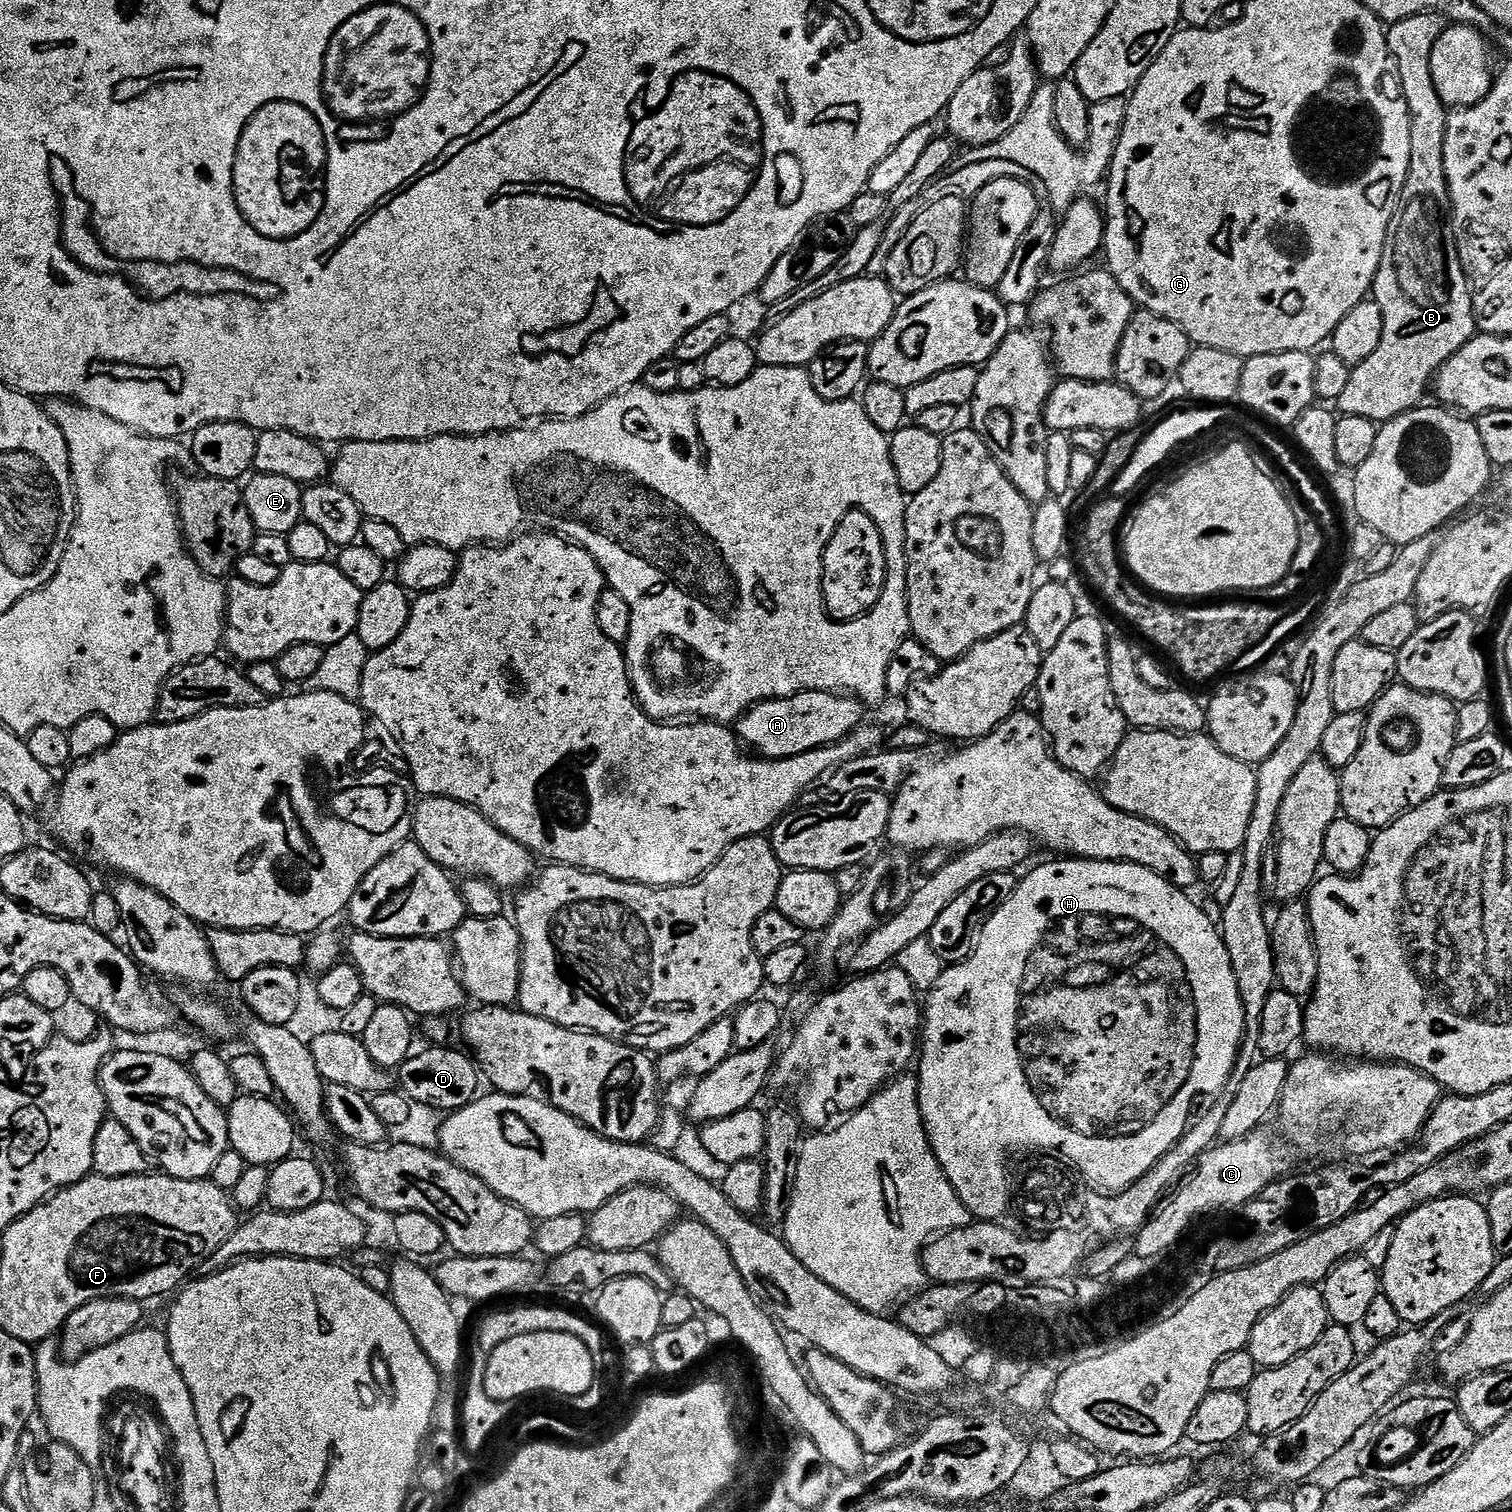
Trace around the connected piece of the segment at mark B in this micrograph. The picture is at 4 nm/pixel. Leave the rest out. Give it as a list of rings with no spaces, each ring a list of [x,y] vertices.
[[[1423,12],[1422,14],[1414,14],[1410,18],[1402,18],[1398,23],[1391,25],[1387,29],[1390,54],[1396,60],[1398,74],[1402,82],[1402,94],[1406,98],[1406,106],[1410,114],[1410,170],[1406,178],[1406,186],[1400,195],[1400,205],[1396,207],[1396,213],[1388,227],[1386,242],[1382,250],[1382,262],[1378,266],[1378,274],[1374,278],[1370,293],[1371,299],[1375,300],[1376,305],[1382,310],[1382,322],[1384,323],[1382,326],[1382,342],[1378,342],[1378,350],[1374,350],[1374,354],[1370,354],[1370,358],[1366,358],[1366,362],[1362,362],[1352,368],[1350,382],[1347,384],[1346,390],[1338,402],[1339,411],[1346,416],[1357,416],[1358,418],[1370,418],[1377,422],[1387,422],[1412,411],[1414,408],[1421,407],[1425,403],[1424,395],[1427,392],[1429,395],[1430,385],[1435,381],[1440,367],[1454,354],[1458,354],[1458,350],[1462,350],[1462,346],[1466,346],[1466,342],[1470,342],[1472,337],[1477,335],[1478,332],[1476,327],[1476,309],[1472,306],[1473,289],[1471,287],[1468,288],[1470,278],[1465,274],[1464,264],[1460,261],[1460,255],[1458,254],[1456,235],[1452,225],[1452,199],[1450,198],[1450,190],[1446,182],[1446,170],[1444,169],[1444,147],[1446,146],[1446,126],[1448,125],[1449,109],[1442,102],[1442,98],[1438,98],[1438,90],[1434,90],[1434,74],[1430,74],[1430,54],[1434,54],[1434,42],[1438,42],[1438,38],[1442,38],[1445,27],[1446,21],[1440,13]]]

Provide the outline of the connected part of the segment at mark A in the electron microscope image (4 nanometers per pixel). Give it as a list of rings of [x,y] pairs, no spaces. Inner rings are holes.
[[[799,692],[781,700],[761,700],[740,717],[734,731],[741,745],[757,757],[781,760],[836,744],[860,727],[865,719],[864,711],[865,705],[851,694]]]

